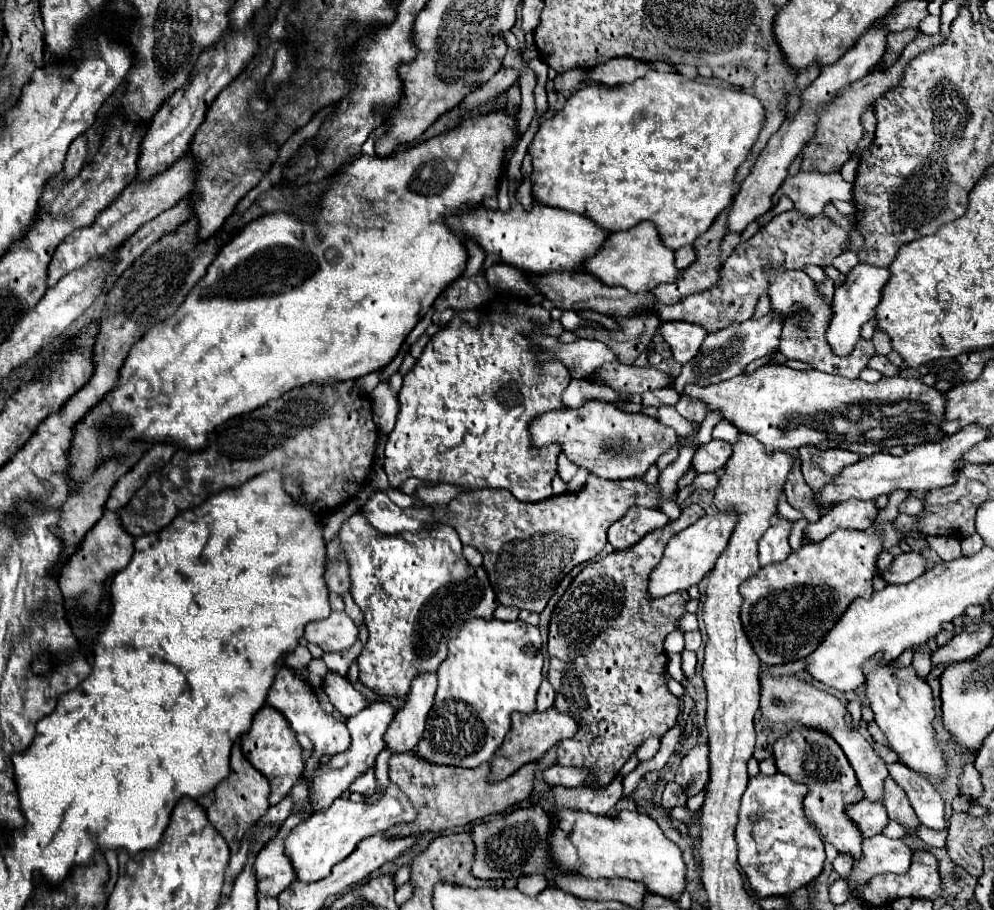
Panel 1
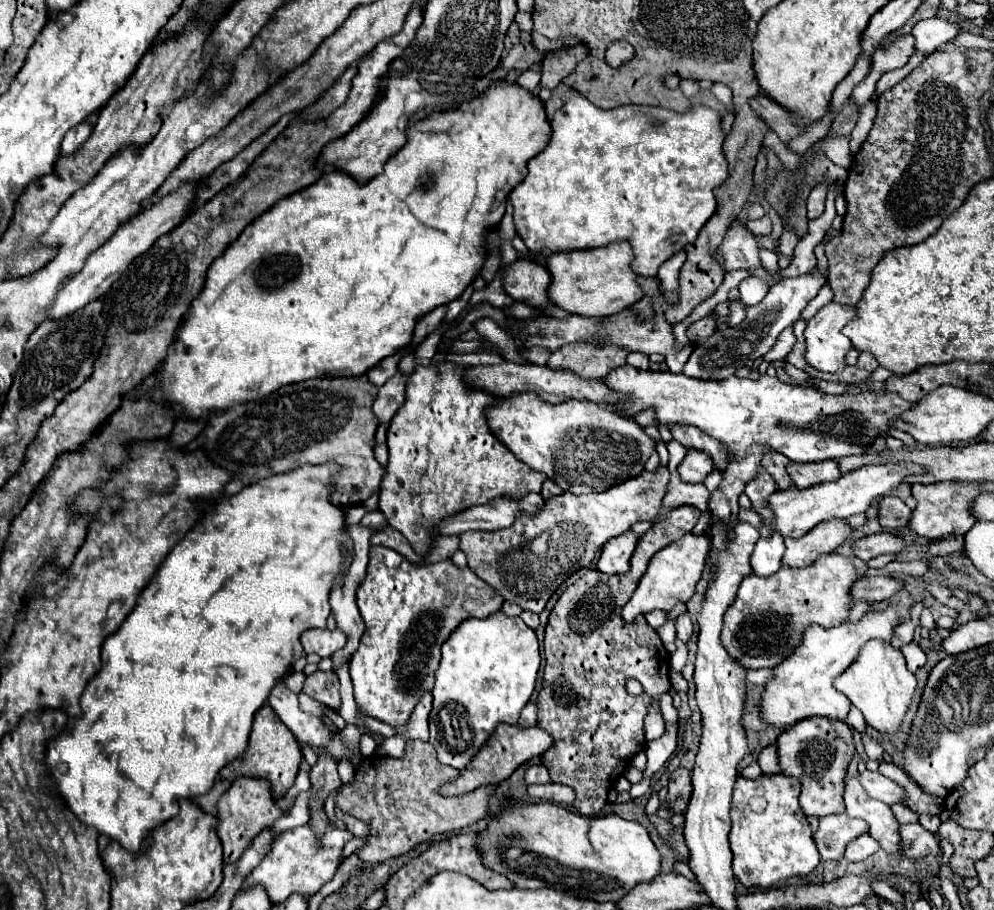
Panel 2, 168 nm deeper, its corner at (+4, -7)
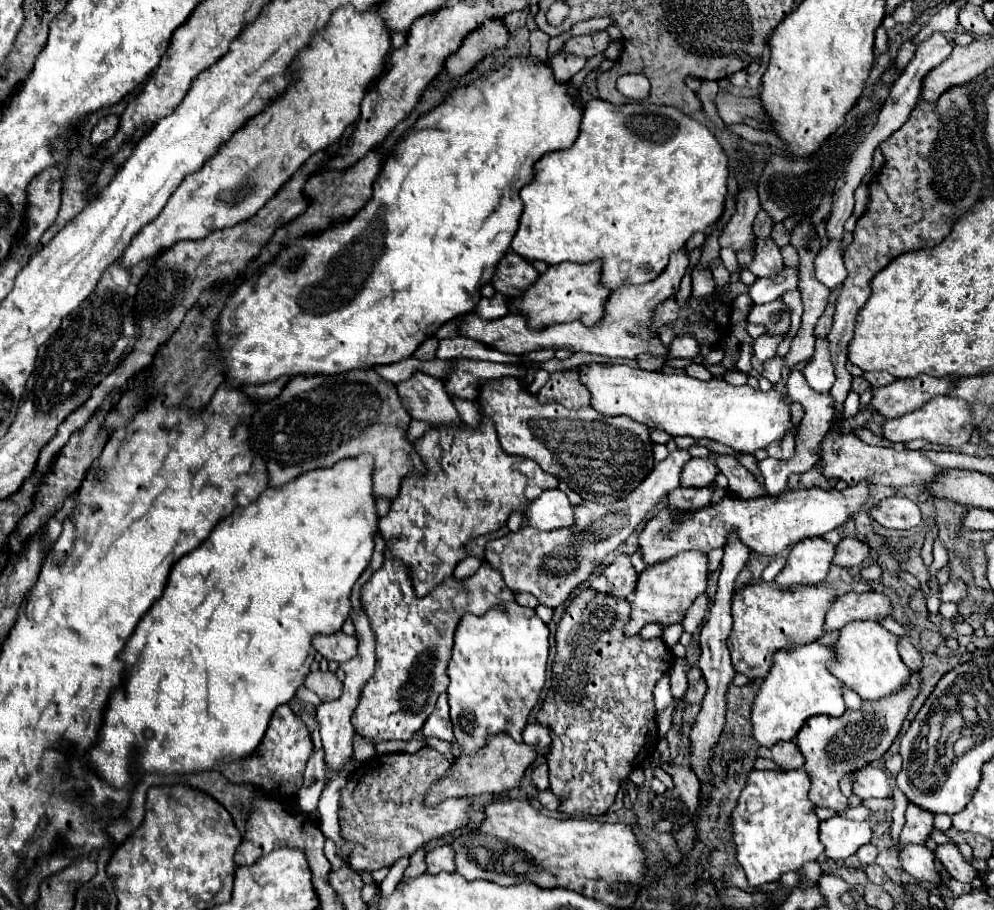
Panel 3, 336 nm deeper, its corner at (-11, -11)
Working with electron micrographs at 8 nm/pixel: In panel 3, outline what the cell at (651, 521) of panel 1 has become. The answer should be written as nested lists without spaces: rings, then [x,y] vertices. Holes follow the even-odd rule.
[[[620,554],[604,570],[604,574],[600,574],[594,580],[588,582],[588,588],[594,590],[594,592],[610,594],[610,596],[614,596],[618,600],[626,600],[628,596],[632,596],[632,592],[636,588],[636,580],[638,580],[638,574],[632,568],[630,556]]]

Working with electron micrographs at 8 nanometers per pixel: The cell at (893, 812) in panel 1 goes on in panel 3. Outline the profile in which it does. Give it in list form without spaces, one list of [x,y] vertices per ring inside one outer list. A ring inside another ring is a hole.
[[[944,844],[944,846],[938,846],[934,850],[936,858],[944,864],[944,868],[948,870],[948,874],[964,884],[970,884],[978,874],[976,870],[964,860],[964,856],[958,852],[958,848],[954,844]]]

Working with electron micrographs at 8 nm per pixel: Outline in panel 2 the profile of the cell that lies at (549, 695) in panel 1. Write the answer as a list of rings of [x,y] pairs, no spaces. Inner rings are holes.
[[[529,702],[527,706],[525,706],[525,710],[521,712],[521,718],[519,718],[519,722],[517,722],[519,726],[535,726],[537,724],[537,702]]]

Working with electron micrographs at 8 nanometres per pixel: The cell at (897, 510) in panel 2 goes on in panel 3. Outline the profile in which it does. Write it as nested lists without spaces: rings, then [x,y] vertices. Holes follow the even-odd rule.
[[[890,496],[880,500],[876,506],[872,506],[870,516],[886,526],[896,530],[908,530],[920,524],[920,508],[916,502],[900,496]]]

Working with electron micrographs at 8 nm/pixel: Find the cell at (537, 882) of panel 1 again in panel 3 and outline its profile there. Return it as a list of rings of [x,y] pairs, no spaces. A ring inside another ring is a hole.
[[[448,846],[432,848],[426,854],[426,866],[430,874],[438,872],[454,872],[454,860],[452,860],[452,850]]]

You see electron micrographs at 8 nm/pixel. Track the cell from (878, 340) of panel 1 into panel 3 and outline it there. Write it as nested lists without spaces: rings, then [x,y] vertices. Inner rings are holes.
[[[864,372],[862,376],[864,376],[864,378],[870,382],[870,386],[874,386],[874,388],[886,386],[886,384],[892,384],[892,382],[894,382],[894,376],[888,374],[888,372]]]

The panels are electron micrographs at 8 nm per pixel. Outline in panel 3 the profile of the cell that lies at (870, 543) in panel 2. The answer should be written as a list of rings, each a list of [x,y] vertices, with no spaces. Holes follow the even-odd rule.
[[[844,538],[836,544],[836,554],[832,558],[832,564],[836,566],[856,566],[862,564],[870,554],[870,548],[856,538]]]

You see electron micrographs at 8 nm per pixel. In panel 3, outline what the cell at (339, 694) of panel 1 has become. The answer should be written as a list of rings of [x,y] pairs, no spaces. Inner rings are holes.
[[[322,670],[310,672],[310,674],[306,676],[306,680],[304,680],[304,686],[306,686],[308,690],[316,692],[322,702],[326,702],[326,700],[336,700],[336,698],[340,698],[340,694],[342,694],[342,682],[340,682],[340,680],[336,678],[336,674],[332,674],[332,672],[322,672]]]

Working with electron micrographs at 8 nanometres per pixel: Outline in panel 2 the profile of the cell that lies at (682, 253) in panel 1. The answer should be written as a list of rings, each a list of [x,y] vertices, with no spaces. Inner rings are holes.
[[[677,252],[659,268],[657,278],[661,280],[661,286],[671,294],[677,290],[677,276],[679,276],[679,268],[683,266],[683,262],[685,262],[685,252]]]

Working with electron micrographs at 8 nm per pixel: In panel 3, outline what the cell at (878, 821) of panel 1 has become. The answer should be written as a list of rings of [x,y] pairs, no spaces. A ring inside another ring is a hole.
[[[832,816],[820,822],[820,842],[826,848],[826,856],[832,860],[854,856],[860,846],[870,842],[870,838],[872,830],[868,822],[844,820],[840,816]]]

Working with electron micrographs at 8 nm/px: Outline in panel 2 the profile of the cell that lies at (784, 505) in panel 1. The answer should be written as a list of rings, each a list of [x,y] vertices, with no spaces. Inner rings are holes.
[[[621,366],[617,372],[613,370],[611,376],[603,378],[611,388],[619,390],[619,394],[631,394],[631,400],[621,400],[615,404],[615,408],[627,408],[627,414],[637,414],[639,410],[645,410],[649,406],[655,408],[657,422],[659,424],[683,424],[683,426],[697,426],[705,434],[729,444],[735,452],[735,460],[723,474],[721,486],[715,490],[715,494],[709,498],[709,510],[715,518],[729,518],[729,522],[737,520],[737,498],[743,492],[745,484],[757,476],[761,468],[761,458],[765,450],[779,452],[787,456],[791,462],[819,462],[819,460],[841,460],[851,454],[867,454],[873,446],[875,438],[887,436],[887,432],[893,428],[891,422],[901,416],[905,410],[913,408],[915,404],[899,398],[895,392],[885,394],[873,394],[873,392],[861,392],[861,394],[825,394],[811,386],[795,386],[781,382],[777,376],[761,374],[757,380],[751,378],[727,378],[725,382],[701,382],[697,378],[687,378],[685,374],[673,374],[673,372],[641,372],[633,366]]]

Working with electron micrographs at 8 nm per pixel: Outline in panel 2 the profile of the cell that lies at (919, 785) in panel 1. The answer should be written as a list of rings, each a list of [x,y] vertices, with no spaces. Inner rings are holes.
[[[865,770],[861,774],[861,784],[865,786],[865,790],[869,792],[871,798],[877,798],[885,804],[905,804],[907,792],[903,786],[899,786],[897,782],[893,782],[891,778],[883,776],[881,772],[871,772]]]

